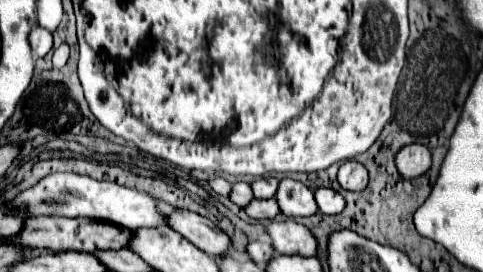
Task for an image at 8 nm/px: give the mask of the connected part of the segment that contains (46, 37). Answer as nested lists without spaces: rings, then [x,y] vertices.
[[[36,25],[32,31],[30,31],[30,47],[32,47],[32,53],[36,57],[44,57],[50,49],[52,49],[52,33],[40,25]]]

